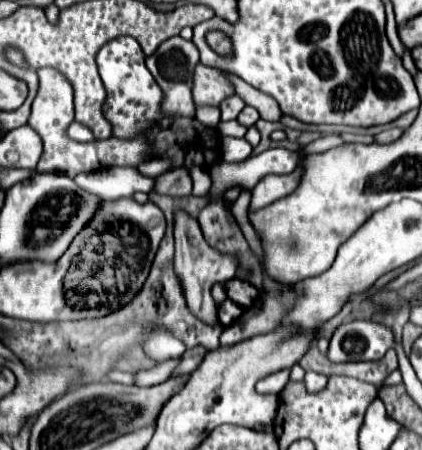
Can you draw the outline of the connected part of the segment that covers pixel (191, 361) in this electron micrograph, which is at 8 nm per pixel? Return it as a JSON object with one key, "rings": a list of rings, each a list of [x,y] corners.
{"rings":[[[203,348],[187,350],[187,352],[181,356],[181,362],[179,362],[179,366],[173,370],[171,378],[177,378],[177,376],[181,376],[181,374],[191,374],[191,372],[201,364],[203,356],[205,356],[205,350],[203,350]]]}

